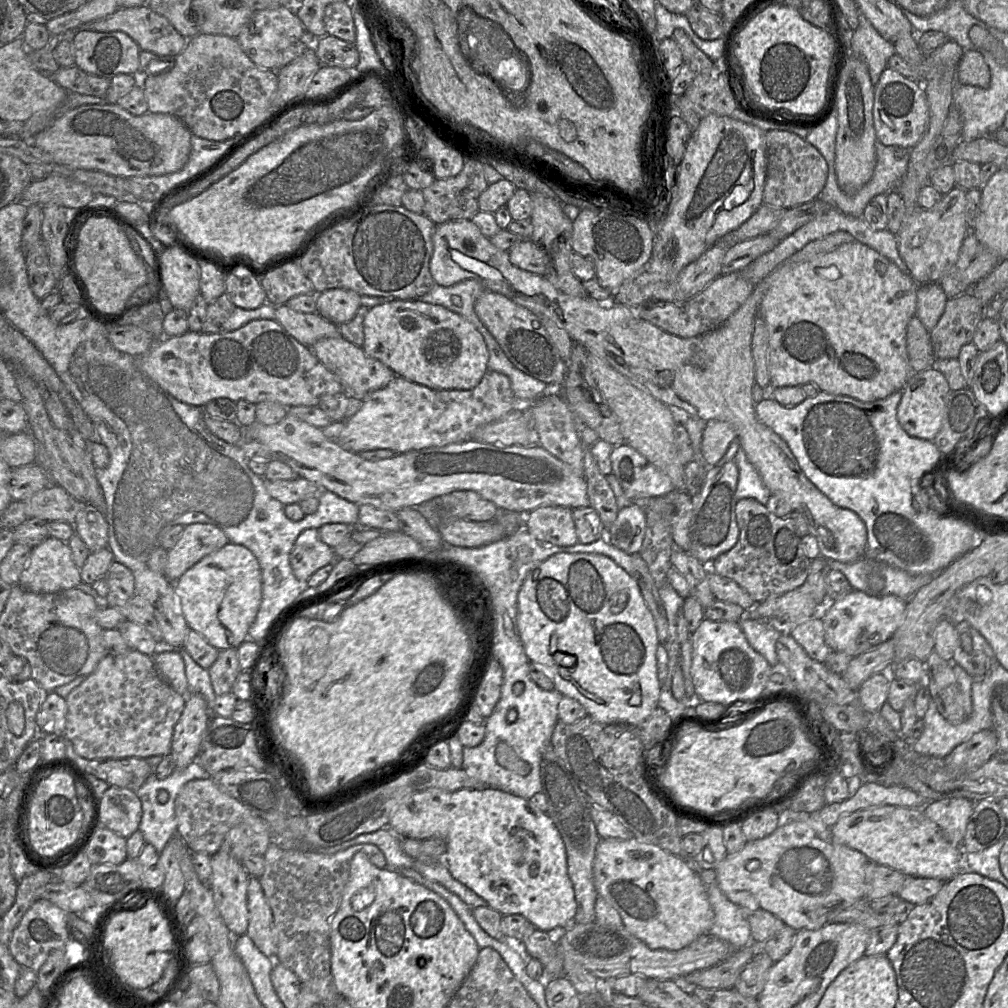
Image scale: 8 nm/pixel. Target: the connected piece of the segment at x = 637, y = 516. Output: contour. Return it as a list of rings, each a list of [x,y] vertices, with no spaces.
[[[631,503],[620,507],[616,520],[605,530],[606,542],[629,555],[636,554],[644,538],[645,526],[645,512],[639,505]]]

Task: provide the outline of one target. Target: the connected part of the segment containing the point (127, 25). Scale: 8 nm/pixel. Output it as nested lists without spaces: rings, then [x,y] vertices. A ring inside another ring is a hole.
[[[147,4],[130,8],[119,8],[116,12],[104,18],[82,24],[75,30],[121,31],[130,36],[141,50],[172,57],[180,54],[188,42],[188,39],[181,35],[164,16],[153,11]]]

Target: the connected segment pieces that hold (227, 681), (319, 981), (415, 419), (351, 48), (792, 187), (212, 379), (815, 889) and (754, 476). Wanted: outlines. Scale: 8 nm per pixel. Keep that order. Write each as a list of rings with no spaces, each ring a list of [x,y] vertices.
[[[229,648],[220,651],[218,658],[208,669],[208,672],[216,696],[232,692],[233,685],[241,672],[237,649]]]
[[[271,843],[263,855],[265,871],[259,881],[277,928],[275,963],[293,971],[303,986],[309,987],[327,1004],[336,1004],[341,998],[331,973],[330,933],[332,919],[349,878],[350,862],[356,853],[364,853],[377,868],[387,867],[382,851],[369,843],[354,845],[331,855],[285,850]]]
[[[488,370],[479,384],[470,390],[435,390],[395,376],[389,384],[369,393],[361,408],[345,420],[345,426],[336,441],[345,450],[360,453],[367,450],[390,449],[396,454],[428,447],[440,447],[466,441],[472,433],[484,424],[496,421],[518,404],[509,378],[499,372]]]
[[[326,34],[316,41],[316,55],[322,65],[355,69],[359,54],[354,45],[335,36]]]
[[[781,130],[766,132],[766,180],[763,203],[791,208],[809,202],[820,194],[827,180],[828,165],[819,150],[798,135]]]
[[[258,319],[252,320],[246,325],[240,327],[237,330],[230,332],[220,332],[216,334],[205,334],[187,331],[186,333],[173,336],[164,337],[161,340],[156,340],[150,350],[140,357],[136,357],[139,370],[149,377],[153,382],[160,386],[163,390],[167,391],[177,400],[204,408],[204,406],[217,398],[228,398],[235,403],[239,400],[246,400],[253,404],[258,404],[263,401],[276,402],[286,407],[304,405],[304,406],[316,406],[323,396],[332,396],[341,392],[344,392],[344,388],[340,380],[336,375],[325,367],[320,360],[314,355],[310,347],[301,344],[293,336],[291,336],[276,320]]]
[[[790,819],[783,821],[770,835],[747,841],[740,851],[727,854],[716,867],[720,890],[738,906],[750,910],[764,909],[796,931],[823,927],[831,914],[837,914],[866,898],[865,872],[869,863],[869,859],[860,851],[836,842],[830,828],[814,819]]]
[[[741,446],[733,460],[739,470],[737,487],[735,490],[736,499],[754,498],[765,505],[771,493],[765,486],[754,465],[748,460]]]

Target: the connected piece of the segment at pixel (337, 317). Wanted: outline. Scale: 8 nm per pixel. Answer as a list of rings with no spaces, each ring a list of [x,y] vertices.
[[[329,289],[316,295],[317,313],[324,319],[341,325],[349,322],[361,306],[361,296],[348,289]]]

